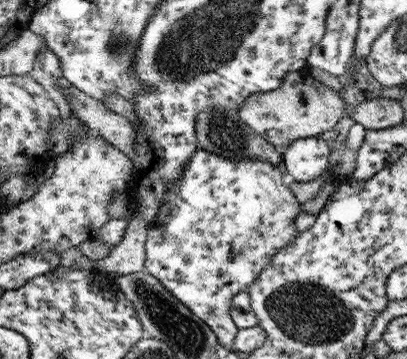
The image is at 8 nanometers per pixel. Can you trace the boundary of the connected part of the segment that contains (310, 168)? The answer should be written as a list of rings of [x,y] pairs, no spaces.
[[[306,137],[292,141],[285,148],[282,170],[296,182],[310,182],[327,174],[330,150],[321,137]]]

